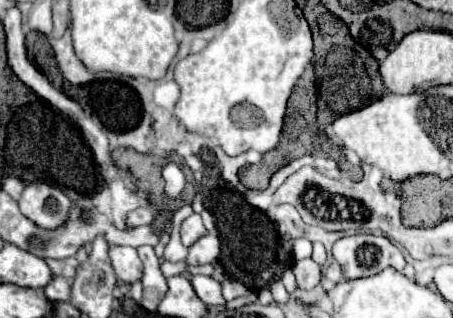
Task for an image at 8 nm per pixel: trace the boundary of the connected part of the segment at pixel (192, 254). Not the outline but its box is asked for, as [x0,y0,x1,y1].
[186,235,220,265]

